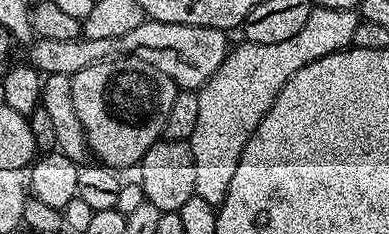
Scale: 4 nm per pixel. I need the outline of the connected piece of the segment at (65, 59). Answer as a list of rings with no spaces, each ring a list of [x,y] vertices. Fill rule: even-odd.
[[[147,20],[140,24],[140,28],[124,36],[116,36],[112,40],[92,40],[82,36],[72,40],[38,38],[33,43],[35,46],[32,65],[43,75],[69,74],[73,76],[92,64],[105,62],[107,58],[141,56],[148,64],[152,64],[152,68],[164,72],[164,76],[171,78],[179,90],[197,92],[214,75],[216,68],[220,68],[220,64],[226,58],[228,53],[226,38],[228,38],[227,31],[216,28]]]

